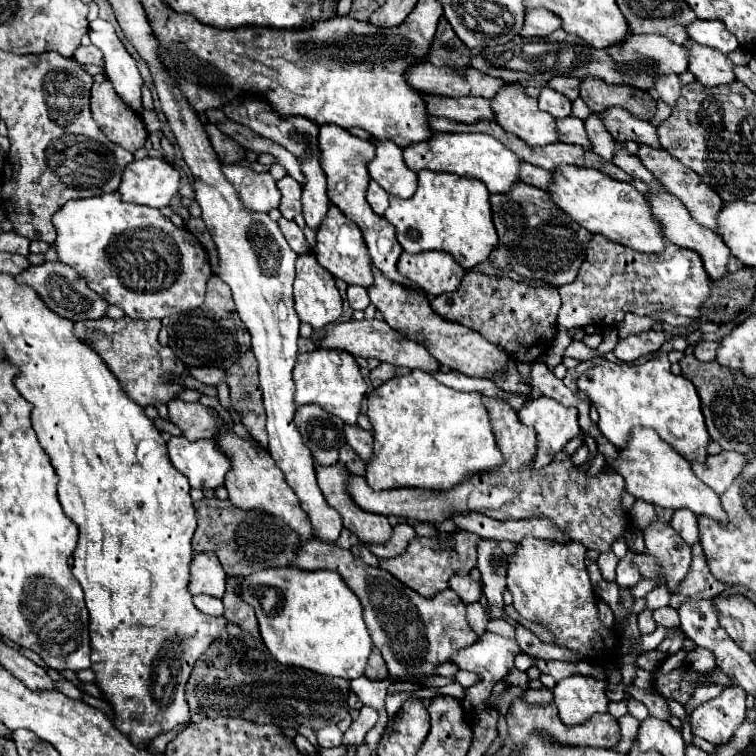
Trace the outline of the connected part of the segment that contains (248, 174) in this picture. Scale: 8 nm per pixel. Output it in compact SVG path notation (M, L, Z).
M222 165L222 173L240 193L242 203L260 213L268 213L270 209L280 205L280 191L270 173L256 173L246 165Z

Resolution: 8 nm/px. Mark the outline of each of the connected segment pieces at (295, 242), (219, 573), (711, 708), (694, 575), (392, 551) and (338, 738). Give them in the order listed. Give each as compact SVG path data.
M280 217L280 219L278 219L278 225L280 225L280 229L282 229L282 233L284 233L286 241L288 241L288 245L290 245L298 255L310 251L310 247L308 247L308 243L306 243L306 237L304 237L302 229L300 229L294 221L288 221L288 219Z
M214 553L192 555L188 591L193 596L206 593L212 597L222 597L226 593L226 573L222 565L218 565L218 557L214 557Z
M732 685L715 699L698 706L690 715L692 733L712 745L728 743L746 717L746 695L740 686Z
M700 543L692 545L692 565L690 571L686 575L686 579L682 581L682 585L678 585L676 591L670 593L670 607L678 611L678 605L682 605L682 601L686 601L686 597L690 599L710 599L722 591L726 591L730 586L718 579L712 577L706 559L704 559L704 551L700 547Z
M398 523L392 531L392 537L382 543L382 545L370 545L370 551L376 555L376 557L394 557L394 555L400 555L406 551L408 543L416 537L414 529L408 525L408 523Z
M328 725L316 733L320 747L340 747L342 745L342 731L336 725Z

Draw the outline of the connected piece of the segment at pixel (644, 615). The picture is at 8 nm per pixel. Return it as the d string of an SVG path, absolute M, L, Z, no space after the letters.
M645 608L637 617L637 623L642 635L647 635L655 631L656 623L652 619L652 610Z

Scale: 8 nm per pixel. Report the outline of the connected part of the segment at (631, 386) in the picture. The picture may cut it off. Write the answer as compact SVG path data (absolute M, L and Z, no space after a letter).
M674 339L666 342L656 353L656 357L646 363L628 365L628 363L600 361L598 365L590 367L586 373L578 377L578 389L586 393L586 397L600 415L598 421L600 433L618 449L626 445L630 429L642 425L642 427L654 427L654 431L670 447L674 447L674 451L680 453L686 461L700 463L706 459L706 445L710 441L710 435L706 433L698 393L688 379L670 373L668 353L679 349L684 351L686 348L687 343L682 339Z

